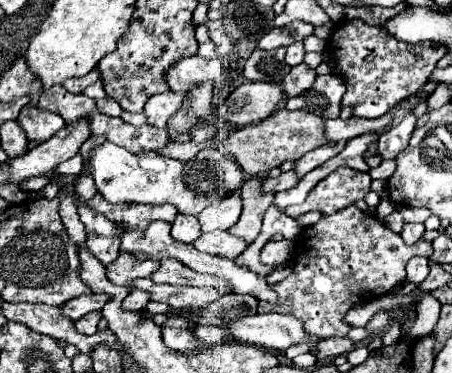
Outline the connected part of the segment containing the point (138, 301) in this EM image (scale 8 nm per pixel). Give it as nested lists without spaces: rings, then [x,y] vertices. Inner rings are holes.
[[[132,289],[132,291],[128,293],[128,297],[122,301],[122,307],[124,307],[124,309],[140,309],[140,311],[142,311],[142,309],[146,307],[148,299],[150,299],[150,293],[148,293],[148,291]]]

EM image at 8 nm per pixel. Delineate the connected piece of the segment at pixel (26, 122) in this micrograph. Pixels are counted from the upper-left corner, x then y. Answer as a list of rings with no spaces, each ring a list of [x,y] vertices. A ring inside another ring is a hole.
[[[26,105],[20,111],[18,125],[24,129],[28,141],[36,141],[36,143],[48,141],[56,131],[60,131],[62,127],[66,127],[66,123],[62,121],[62,117],[58,117],[54,113],[40,111],[40,109],[30,107],[30,105]]]

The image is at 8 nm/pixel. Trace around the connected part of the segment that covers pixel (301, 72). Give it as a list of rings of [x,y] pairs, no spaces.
[[[306,63],[294,65],[282,81],[282,91],[286,93],[286,97],[296,97],[298,93],[310,89],[310,85],[314,83],[314,77],[316,77],[316,71],[310,69]]]

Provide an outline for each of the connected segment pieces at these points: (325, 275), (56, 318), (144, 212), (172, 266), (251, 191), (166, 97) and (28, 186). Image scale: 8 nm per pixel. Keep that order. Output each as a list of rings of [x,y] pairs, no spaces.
[[[350,205],[334,215],[322,215],[320,221],[312,225],[312,231],[310,227],[304,227],[296,247],[298,255],[294,251],[292,259],[294,271],[274,285],[278,305],[260,301],[258,313],[294,315],[320,339],[348,335],[352,327],[344,321],[344,317],[354,305],[394,291],[400,283],[404,283],[404,267],[412,257],[430,257],[434,253],[432,243],[424,239],[408,247],[398,233],[384,225],[382,219],[360,211],[356,205]]]
[[[4,303],[6,317],[10,321],[18,321],[28,325],[30,329],[50,335],[54,339],[64,339],[66,343],[72,343],[78,347],[80,353],[90,353],[96,343],[104,343],[118,353],[126,355],[126,349],[118,343],[116,335],[106,329],[106,331],[96,331],[94,335],[82,335],[76,331],[74,321],[68,317],[62,317],[60,307],[50,307],[50,305],[32,305],[32,303]]]
[[[96,191],[96,195],[86,201],[86,205],[108,219],[114,219],[116,223],[124,225],[124,231],[134,229],[146,229],[150,221],[174,221],[176,207],[174,205],[110,205],[102,193]]]
[[[174,259],[160,261],[160,269],[156,273],[152,273],[152,281],[156,281],[156,283],[172,283],[172,285],[212,285],[222,295],[230,293],[230,287],[222,279],[196,273],[196,271],[188,269],[186,265],[182,265],[180,261],[174,261]]]
[[[252,177],[242,185],[242,215],[238,223],[230,227],[230,233],[240,235],[248,243],[252,243],[260,233],[262,217],[274,201],[274,193],[262,191],[262,183],[262,177]]]
[[[174,91],[150,97],[144,107],[148,123],[158,129],[168,129],[168,119],[182,109],[182,103],[186,99],[188,99],[186,93],[174,93]]]
[[[32,177],[30,181],[22,181],[20,189],[24,189],[24,191],[40,191],[48,183],[50,183],[50,179],[46,179],[46,177]]]

